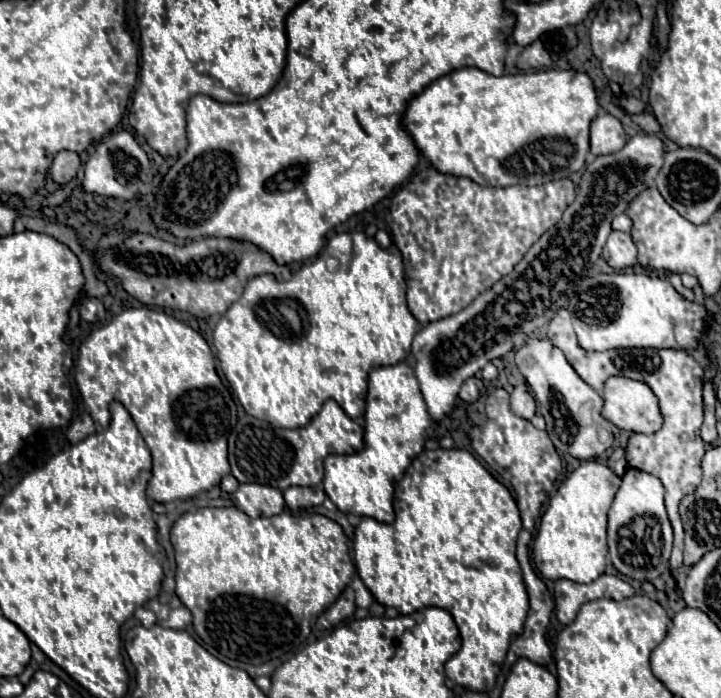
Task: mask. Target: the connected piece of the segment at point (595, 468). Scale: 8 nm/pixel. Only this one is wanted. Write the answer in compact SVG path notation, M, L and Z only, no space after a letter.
M584 461L574 469L550 499L540 519L534 541L534 563L546 579L570 579L576 583L592 583L606 569L606 513L620 487L620 477L598 461Z

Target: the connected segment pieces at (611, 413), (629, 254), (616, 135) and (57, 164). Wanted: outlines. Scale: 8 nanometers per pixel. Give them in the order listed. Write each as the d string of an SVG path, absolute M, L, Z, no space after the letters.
M610 377L604 385L602 397L604 397L602 413L616 427L632 433L644 433L644 435L652 435L654 431L662 429L662 413L658 407L658 397L650 391L646 383L634 381L628 377Z
M612 231L604 245L604 259L614 269L632 267L636 263L636 245L630 233Z
M604 113L592 121L590 151L594 155L610 155L614 151L620 151L626 145L626 139L626 131L616 117Z
M60 151L56 157L54 157L54 163L52 163L52 169L50 169L50 175L56 183L60 185L66 185L68 181L72 181L78 173L82 165L82 159L78 153L74 151Z

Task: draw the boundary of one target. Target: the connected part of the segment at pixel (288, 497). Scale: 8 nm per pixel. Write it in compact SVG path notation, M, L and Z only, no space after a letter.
M288 487L284 491L286 507L291 511L299 511L322 505L326 493L322 487Z

